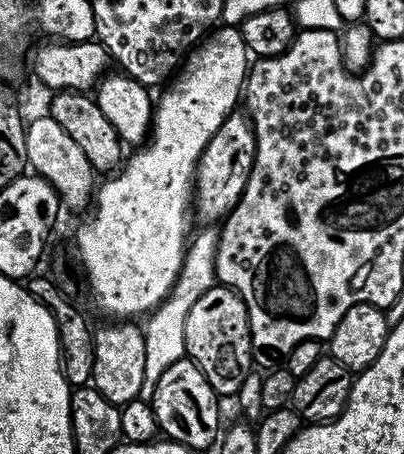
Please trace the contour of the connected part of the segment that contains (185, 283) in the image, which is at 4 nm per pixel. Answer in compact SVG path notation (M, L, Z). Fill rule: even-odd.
M206 228L195 236L196 233L187 245L184 264L180 267L174 286L168 291L168 297L147 317L148 325L145 323L142 328L146 342L146 375L142 377L139 399L144 402L150 402L154 398L154 386L158 386L158 378L162 378L162 374L166 374L166 370L170 370L174 362L185 359L186 314L190 314L190 306L194 306L194 302L198 302L198 298L202 298L202 294L210 290L217 279L218 244L215 230Z

